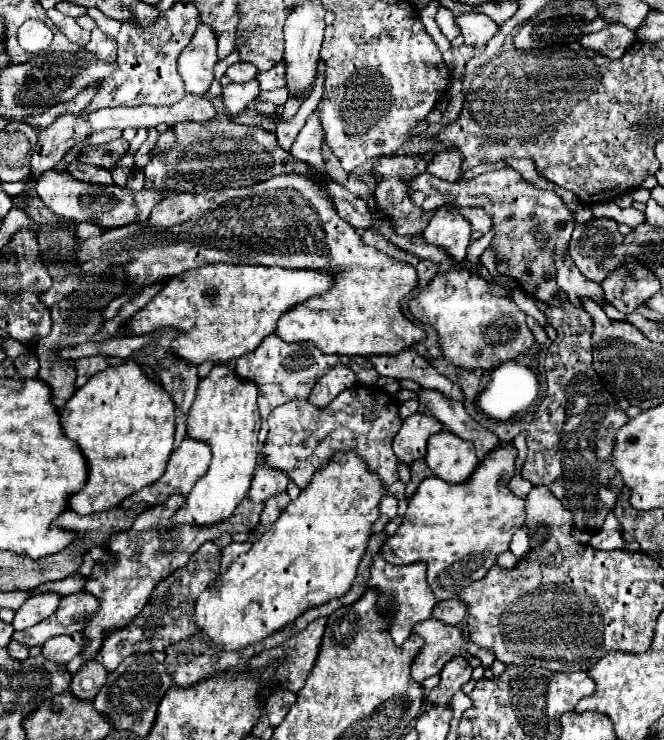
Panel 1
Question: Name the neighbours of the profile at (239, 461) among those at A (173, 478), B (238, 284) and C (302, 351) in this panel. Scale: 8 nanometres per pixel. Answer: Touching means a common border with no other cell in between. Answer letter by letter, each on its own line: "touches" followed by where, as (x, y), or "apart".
A: touches (209, 462)
B: touches (222, 363)
C: touches (255, 385)

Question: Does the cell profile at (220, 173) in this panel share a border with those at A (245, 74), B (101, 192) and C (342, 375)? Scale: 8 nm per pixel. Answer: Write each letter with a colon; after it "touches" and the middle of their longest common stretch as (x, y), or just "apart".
A: apart
B: touches (155, 189)
C: apart

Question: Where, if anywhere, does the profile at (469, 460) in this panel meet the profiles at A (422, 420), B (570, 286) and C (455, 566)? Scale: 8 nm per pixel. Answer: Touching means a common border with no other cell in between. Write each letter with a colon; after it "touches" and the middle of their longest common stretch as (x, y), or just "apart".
A: touches (428, 441)
B: apart
C: touches (457, 483)

